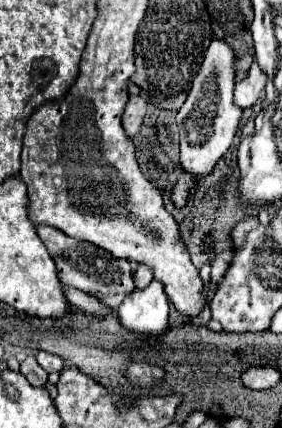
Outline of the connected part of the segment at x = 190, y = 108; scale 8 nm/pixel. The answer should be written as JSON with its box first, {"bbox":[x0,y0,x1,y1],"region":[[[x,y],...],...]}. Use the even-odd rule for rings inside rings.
{"bbox":[171,37,243,207],"region":[[[219,37],[211,39],[211,45],[207,49],[207,55],[201,63],[201,71],[193,79],[191,91],[177,111],[177,125],[181,135],[181,165],[185,175],[173,185],[171,199],[175,207],[183,207],[189,195],[189,189],[193,187],[193,179],[199,175],[207,175],[213,171],[215,163],[225,155],[225,151],[231,147],[235,131],[239,127],[243,109],[233,103],[233,87],[235,87],[235,61],[237,53],[235,49],[225,43]]]}

